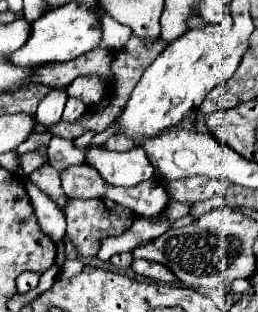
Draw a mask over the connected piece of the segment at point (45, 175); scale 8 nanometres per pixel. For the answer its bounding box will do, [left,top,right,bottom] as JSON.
[30,164,70,210]

